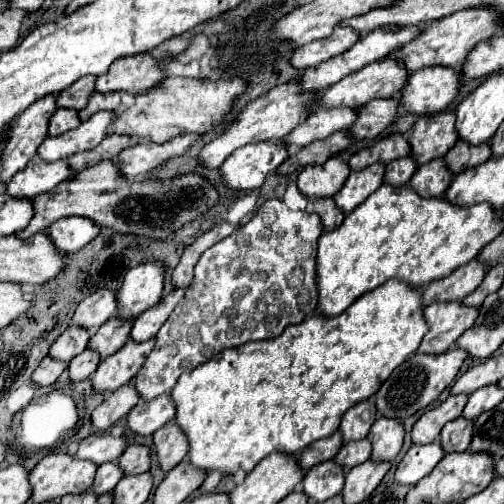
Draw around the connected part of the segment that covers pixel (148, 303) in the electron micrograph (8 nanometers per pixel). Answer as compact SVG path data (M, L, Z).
M147 261L139 267L133 267L125 275L123 285L117 291L119 301L117 317L127 321L157 305L157 301L161 299L163 281L165 281L163 261Z

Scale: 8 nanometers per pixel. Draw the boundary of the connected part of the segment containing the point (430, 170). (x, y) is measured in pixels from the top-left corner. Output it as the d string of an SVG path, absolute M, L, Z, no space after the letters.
M433 159L417 169L417 173L411 177L409 185L423 197L441 197L449 185L451 185L453 173L445 165L445 159Z

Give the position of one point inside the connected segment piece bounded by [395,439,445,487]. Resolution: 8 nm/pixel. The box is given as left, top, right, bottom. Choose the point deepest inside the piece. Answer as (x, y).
(420, 460)

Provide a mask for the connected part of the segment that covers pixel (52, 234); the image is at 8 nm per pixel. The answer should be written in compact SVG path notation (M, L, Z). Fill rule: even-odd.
M65 217L49 225L45 233L59 253L75 253L97 237L99 227L85 217Z

